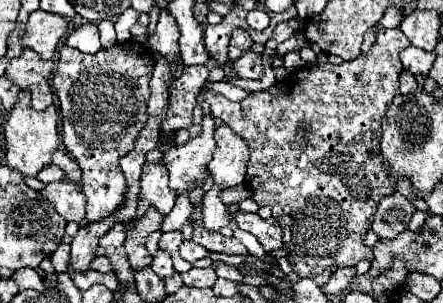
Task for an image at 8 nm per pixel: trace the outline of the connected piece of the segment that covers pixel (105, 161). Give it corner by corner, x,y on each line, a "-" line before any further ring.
137,41
117,43
109,49
101,47
93,55
67,45
59,51
53,87
63,119
63,145
83,171
81,185
87,197
83,225
95,223
123,205
127,181
123,179
123,171
119,171
119,159
131,151
139,131
145,127
153,63
149,47

